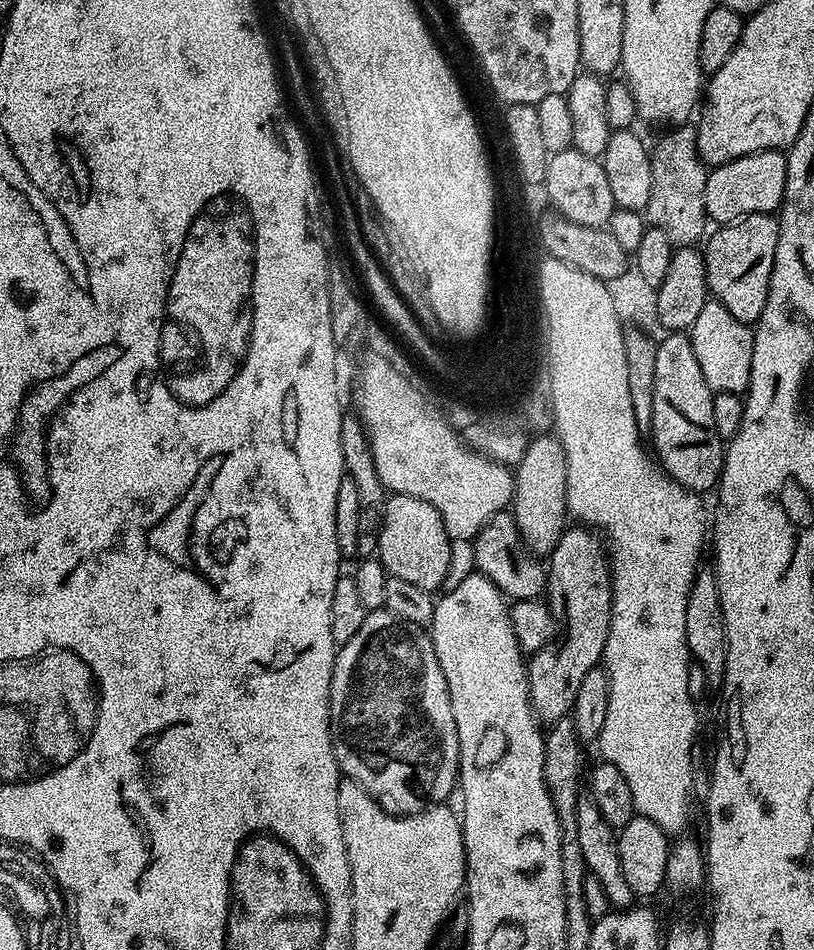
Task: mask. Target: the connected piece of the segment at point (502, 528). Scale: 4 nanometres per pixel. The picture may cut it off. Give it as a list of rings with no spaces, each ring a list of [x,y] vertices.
[[[505,510],[494,514],[494,518],[490,518],[486,526],[482,526],[472,545],[475,571],[481,576],[490,578],[490,582],[494,582],[496,589],[503,592],[509,601],[539,600],[545,595],[545,565],[524,545],[524,539],[511,511]]]

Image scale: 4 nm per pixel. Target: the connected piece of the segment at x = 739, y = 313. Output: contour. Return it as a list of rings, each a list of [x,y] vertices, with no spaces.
[[[763,212],[750,214],[732,224],[717,227],[712,237],[707,237],[708,245],[703,245],[704,253],[704,281],[708,284],[711,299],[722,302],[738,322],[752,326],[760,319],[762,310],[766,306],[766,298],[770,290],[770,278],[774,270],[774,250],[778,250],[778,230],[780,221],[775,215]]]

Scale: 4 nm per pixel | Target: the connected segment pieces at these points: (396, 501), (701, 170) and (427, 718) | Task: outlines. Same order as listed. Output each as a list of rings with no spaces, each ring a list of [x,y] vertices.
[[[406,494],[389,495],[378,533],[378,559],[389,576],[402,578],[402,582],[411,582],[430,593],[435,593],[436,588],[443,589],[450,570],[452,542],[446,534],[442,514],[430,502]]]
[[[676,126],[665,132],[668,133],[650,148],[652,185],[646,220],[651,227],[662,230],[672,245],[692,246],[700,235],[705,235],[704,227],[710,224],[706,210],[706,178],[709,169],[696,149],[695,127]]]
[[[385,607],[369,612],[358,634],[354,634],[350,642],[339,645],[334,662],[334,674],[330,678],[330,726],[332,727],[332,745],[336,755],[336,765],[340,768],[341,773],[347,779],[362,785],[380,803],[382,810],[386,810],[391,816],[413,816],[419,812],[425,812],[428,808],[443,805],[447,801],[444,799],[457,787],[460,775],[458,730],[454,726],[454,710],[446,686],[446,674],[442,674],[442,666],[438,666],[431,635],[421,625],[406,622]]]

